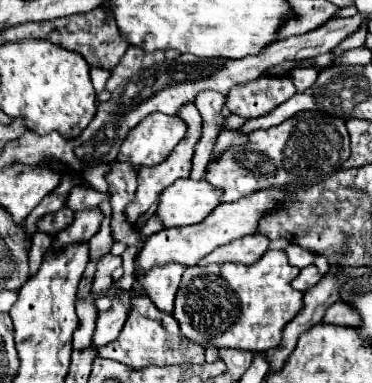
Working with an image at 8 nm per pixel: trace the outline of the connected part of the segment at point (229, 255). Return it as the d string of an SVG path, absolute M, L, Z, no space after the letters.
M249 235L241 237L237 241L231 241L229 245L221 245L213 249L213 253L205 255L199 265L209 263L243 263L251 265L263 257L263 253L269 247L269 239L265 235Z

